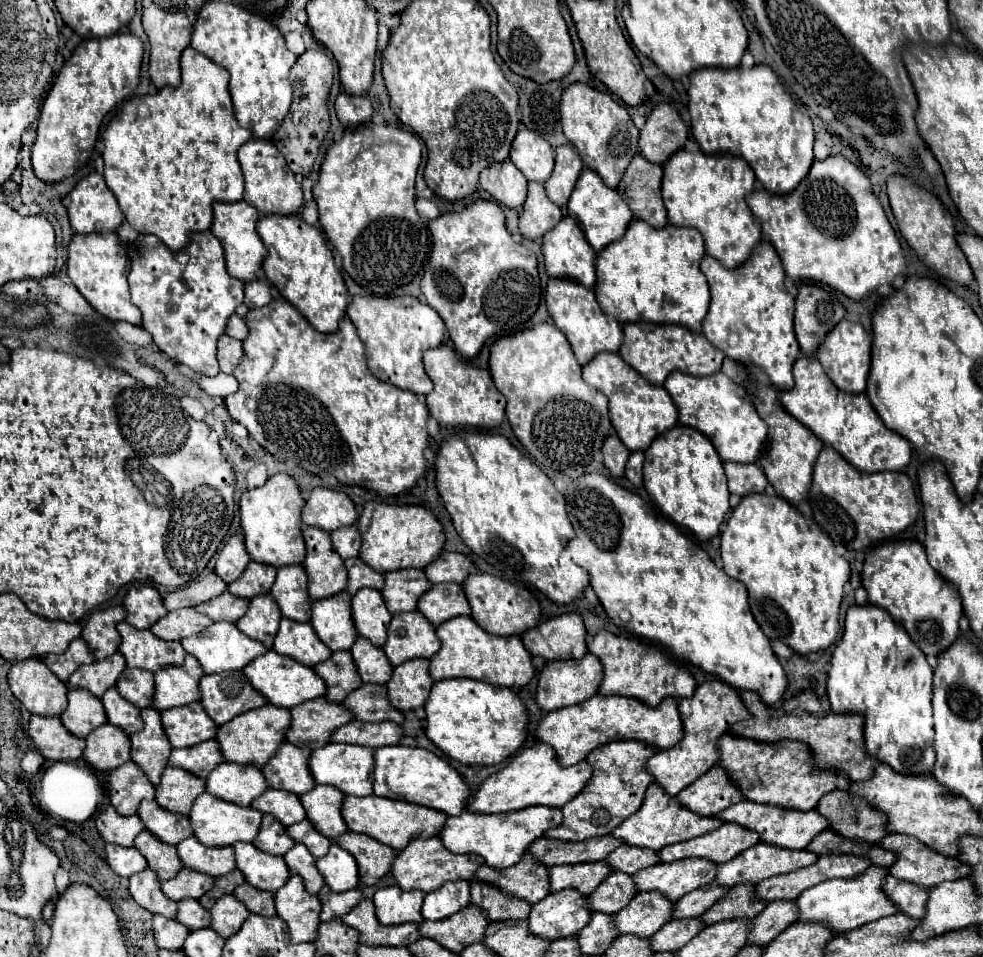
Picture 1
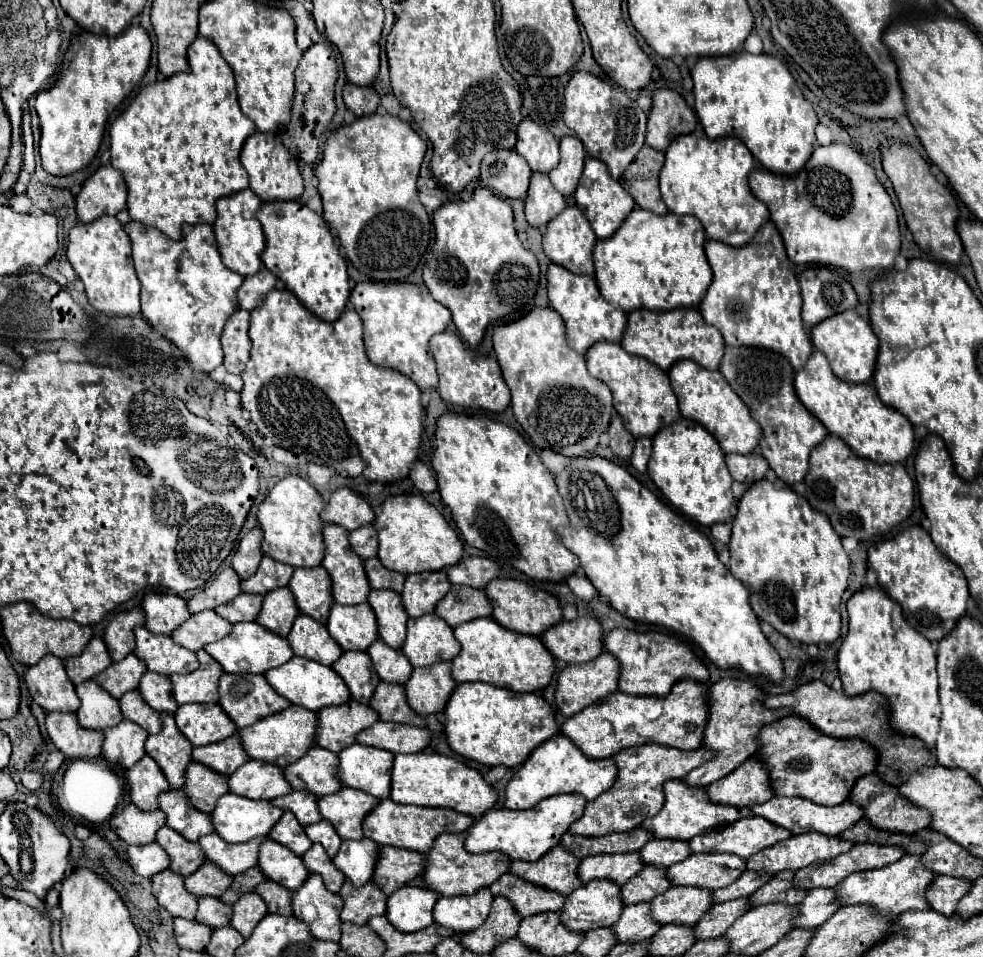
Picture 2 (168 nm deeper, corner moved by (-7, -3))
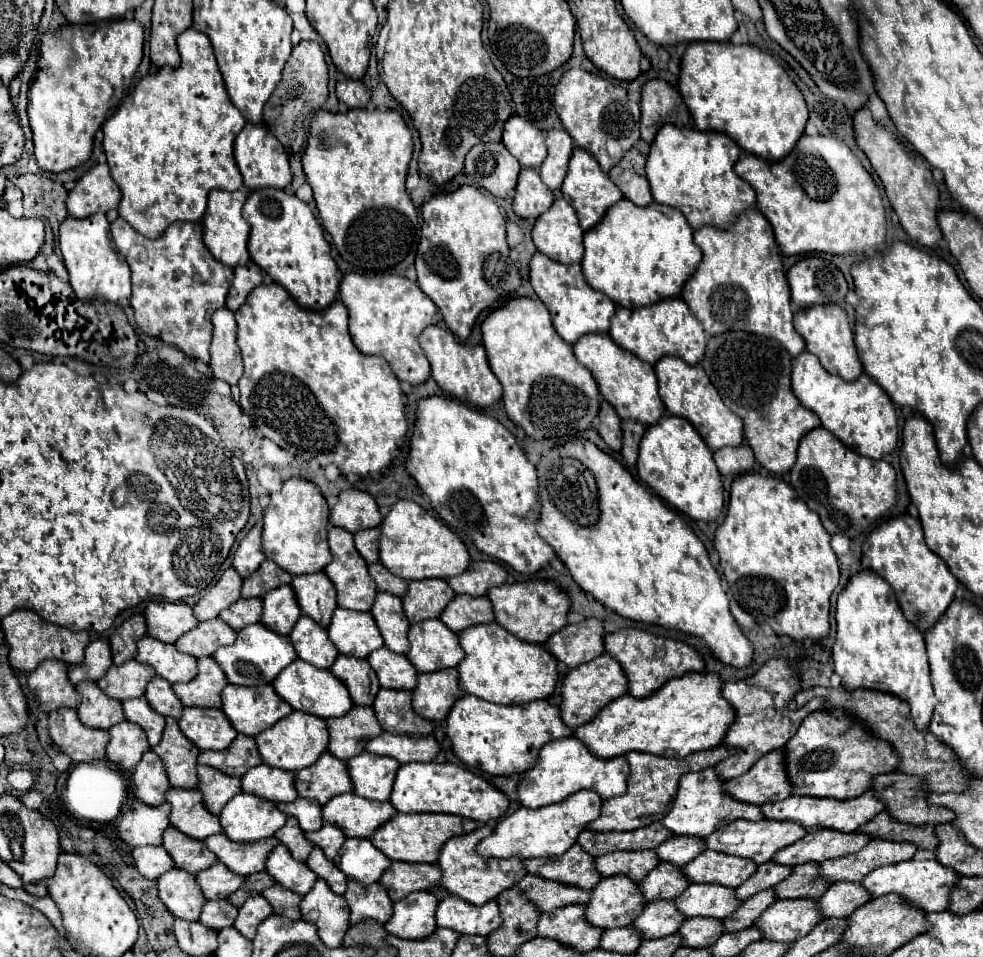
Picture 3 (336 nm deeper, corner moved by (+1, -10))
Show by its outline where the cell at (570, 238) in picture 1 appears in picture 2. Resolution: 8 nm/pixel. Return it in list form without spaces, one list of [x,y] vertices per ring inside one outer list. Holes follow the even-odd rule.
[[[569,206],[547,226],[547,232],[543,236],[543,250],[545,250],[545,256],[553,264],[559,264],[559,266],[563,266],[575,274],[593,276],[595,274],[595,268],[593,268],[595,240],[597,238],[593,234],[587,218],[583,216],[583,212],[577,206]]]

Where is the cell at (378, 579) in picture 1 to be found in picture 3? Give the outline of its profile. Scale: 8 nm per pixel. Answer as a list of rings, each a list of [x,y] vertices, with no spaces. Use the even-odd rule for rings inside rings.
[[[371,563],[369,565],[369,573],[375,579],[379,591],[387,591],[387,593],[405,597],[409,583],[405,579],[401,579],[401,577],[395,577],[383,563]]]

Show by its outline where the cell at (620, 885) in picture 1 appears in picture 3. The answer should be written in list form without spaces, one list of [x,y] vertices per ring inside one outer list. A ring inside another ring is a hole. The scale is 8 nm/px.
[[[663,861],[639,883],[647,901],[675,899],[689,885],[691,881],[687,881],[681,867],[675,867],[673,863],[663,863]]]

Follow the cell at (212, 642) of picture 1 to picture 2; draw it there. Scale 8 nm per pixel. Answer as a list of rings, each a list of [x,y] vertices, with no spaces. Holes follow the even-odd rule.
[[[239,622],[233,624],[233,630],[229,636],[211,642],[205,646],[205,650],[223,666],[223,672],[229,674],[241,674],[241,672],[251,672],[251,674],[265,674],[273,666],[285,664],[293,654],[291,646],[287,644],[285,638],[275,636],[273,632],[265,630],[257,622]]]

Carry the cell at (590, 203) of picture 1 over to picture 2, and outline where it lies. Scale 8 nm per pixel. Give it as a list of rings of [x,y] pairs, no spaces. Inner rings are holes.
[[[595,158],[585,160],[585,172],[575,190],[575,202],[587,216],[587,220],[599,240],[607,240],[611,234],[615,234],[619,230],[619,226],[623,224],[623,220],[629,216],[629,212],[633,212],[633,208],[635,208],[633,198],[623,190],[623,186],[617,180],[613,180],[609,176],[605,164]]]

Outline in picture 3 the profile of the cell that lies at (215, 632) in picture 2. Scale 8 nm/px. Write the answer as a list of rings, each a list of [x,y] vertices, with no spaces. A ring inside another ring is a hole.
[[[211,619],[199,623],[195,629],[185,633],[183,637],[177,639],[175,647],[183,653],[189,653],[193,657],[205,657],[213,655],[219,647],[231,645],[237,639],[237,631],[231,629],[227,623],[221,619]]]

